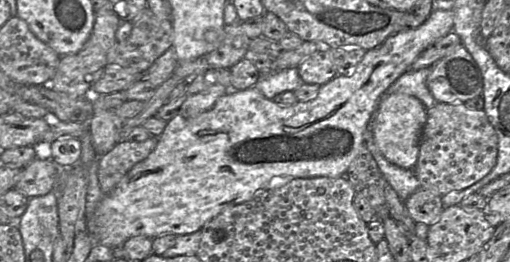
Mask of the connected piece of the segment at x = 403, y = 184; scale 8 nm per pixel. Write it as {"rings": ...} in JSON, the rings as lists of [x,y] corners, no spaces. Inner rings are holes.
{"rings":[[[370,128],[365,133],[364,145],[372,154],[387,183],[394,189],[403,203],[421,187],[412,170],[392,164],[381,154],[374,142]]]}

